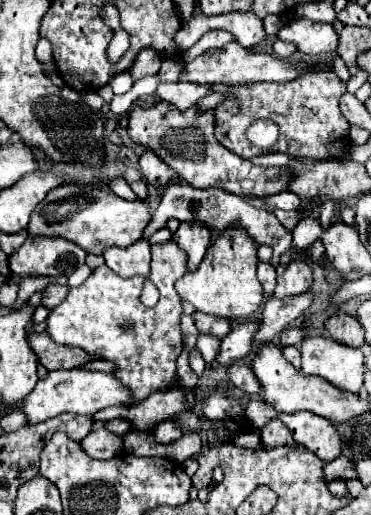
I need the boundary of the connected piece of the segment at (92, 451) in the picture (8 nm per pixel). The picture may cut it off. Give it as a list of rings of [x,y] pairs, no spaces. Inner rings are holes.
[[[102,427],[102,429],[92,431],[82,441],[82,449],[94,459],[110,459],[122,453],[122,437],[112,435],[108,429]]]

